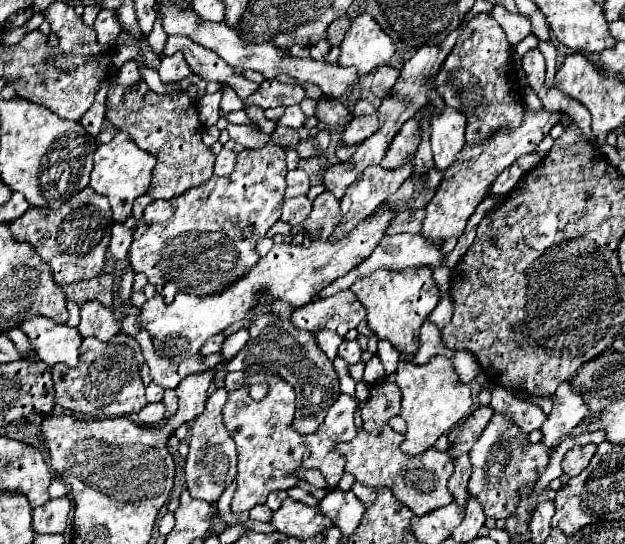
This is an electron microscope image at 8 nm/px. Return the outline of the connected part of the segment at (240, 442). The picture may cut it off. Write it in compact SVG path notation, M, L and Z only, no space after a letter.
M248 377L244 387L240 387L238 391L232 391L228 395L228 403L222 409L224 427L230 431L232 439L238 445L238 477L236 477L236 491L232 497L232 511L242 513L256 505L264 505L268 493L278 489L290 489L290 487L302 487L320 501L326 495L326 489L318 489L308 485L306 481L296 479L294 471L298 467L318 469L326 477L328 489L334 489L338 485L338 481L344 475L346 459L342 459L342 455L334 451L334 445L340 441L350 441L356 435L354 399L348 395L338 395L336 403L330 407L318 431L310 435L302 435L302 433L294 433L294 427L292 427L294 411L296 411L293 387L284 379L270 381L266 397L262 401L254 401L248 395L248 387L252 383L256 383L256 377Z

